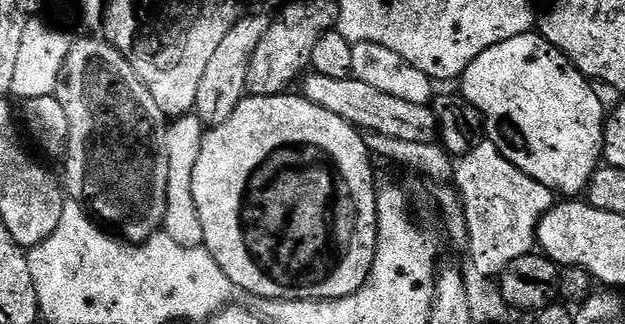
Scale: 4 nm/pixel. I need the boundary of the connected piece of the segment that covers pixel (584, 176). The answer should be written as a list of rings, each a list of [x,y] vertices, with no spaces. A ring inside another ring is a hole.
[[[530,31],[525,36],[510,38],[498,46],[490,46],[490,50],[486,50],[482,54],[478,54],[478,58],[474,58],[474,62],[470,62],[470,66],[465,70],[462,79],[459,81],[461,88],[459,91],[462,93],[463,99],[467,100],[469,104],[472,104],[480,111],[480,116],[484,120],[484,134],[486,139],[494,146],[498,146],[500,153],[510,162],[514,162],[514,166],[518,166],[518,170],[522,170],[522,174],[534,178],[534,182],[542,182],[542,186],[546,186],[553,194],[560,195],[561,192],[561,197],[576,198],[587,189],[590,178],[596,173],[596,169],[601,167],[602,157],[604,155],[606,109],[602,102],[598,100],[597,95],[594,94],[592,83],[593,81],[589,80],[587,76],[583,76],[558,49],[550,46],[550,42],[546,42],[543,36],[537,34],[535,31]]]

